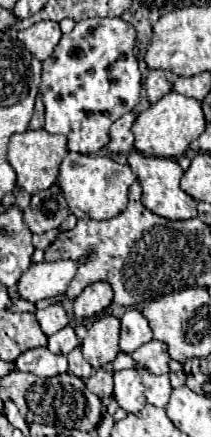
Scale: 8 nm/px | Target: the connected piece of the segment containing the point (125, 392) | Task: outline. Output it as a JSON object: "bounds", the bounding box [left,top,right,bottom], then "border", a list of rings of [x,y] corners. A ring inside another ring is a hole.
{"bounds":[113,369,145,413],"border":[[[125,369],[113,373],[115,377],[115,401],[127,413],[139,413],[145,401],[145,387],[141,383],[141,375],[135,369]]]}

